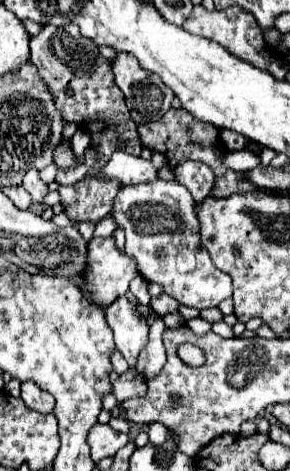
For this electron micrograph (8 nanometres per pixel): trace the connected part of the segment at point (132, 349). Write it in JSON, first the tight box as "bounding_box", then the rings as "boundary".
{"bounding_box":[105,296,149,366],"boundary":[[[121,296],[113,304],[109,304],[105,308],[105,316],[107,324],[115,334],[117,350],[123,354],[129,366],[135,366],[139,352],[147,346],[147,336],[149,336],[147,318],[137,314],[135,304],[131,304],[127,296]]]}

